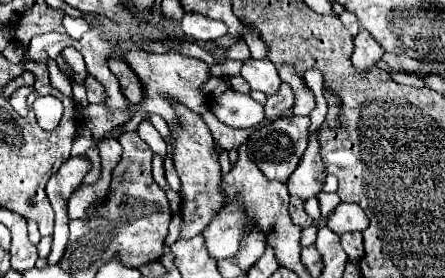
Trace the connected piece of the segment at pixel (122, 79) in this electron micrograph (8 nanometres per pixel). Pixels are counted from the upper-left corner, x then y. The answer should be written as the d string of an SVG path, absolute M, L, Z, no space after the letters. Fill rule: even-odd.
M109 58L109 70L113 70L113 74L117 74L119 86L123 90L127 102L139 104L141 96L143 96L143 88L141 88L141 82L139 82L137 74L121 58Z

